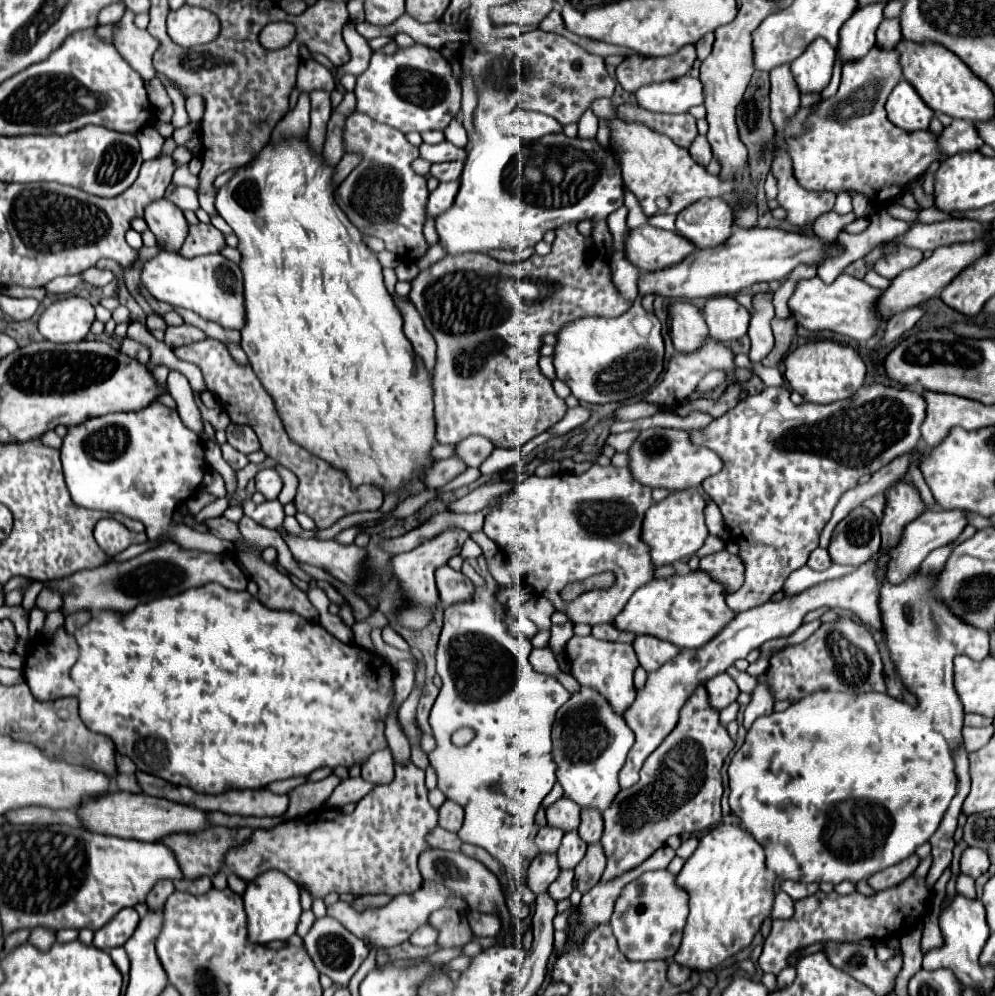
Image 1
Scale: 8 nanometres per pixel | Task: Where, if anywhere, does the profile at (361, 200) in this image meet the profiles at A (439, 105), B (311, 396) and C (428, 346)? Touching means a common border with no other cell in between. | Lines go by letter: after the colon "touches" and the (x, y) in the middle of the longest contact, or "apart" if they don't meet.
A: touches (381, 121)
B: touches (346, 213)
C: apart

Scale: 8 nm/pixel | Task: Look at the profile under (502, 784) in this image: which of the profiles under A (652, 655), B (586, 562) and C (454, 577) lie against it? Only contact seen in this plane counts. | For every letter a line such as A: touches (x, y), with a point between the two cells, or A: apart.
A: apart
B: apart
C: touches (462, 600)

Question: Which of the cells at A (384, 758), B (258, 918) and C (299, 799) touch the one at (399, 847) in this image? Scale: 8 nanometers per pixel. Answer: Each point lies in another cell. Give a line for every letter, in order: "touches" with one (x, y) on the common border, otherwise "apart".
A: touches (391, 779)
B: touches (282, 873)
C: touches (304, 814)

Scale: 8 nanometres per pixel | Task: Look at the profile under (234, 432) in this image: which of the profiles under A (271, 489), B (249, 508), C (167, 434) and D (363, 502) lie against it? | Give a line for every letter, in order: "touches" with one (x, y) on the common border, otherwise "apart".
A: apart
B: apart
C: apart
D: touches (252, 429)

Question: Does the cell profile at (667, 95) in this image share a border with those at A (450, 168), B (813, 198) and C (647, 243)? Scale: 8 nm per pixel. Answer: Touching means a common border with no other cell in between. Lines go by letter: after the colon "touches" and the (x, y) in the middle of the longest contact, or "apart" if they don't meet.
A: apart
B: apart
C: apart

